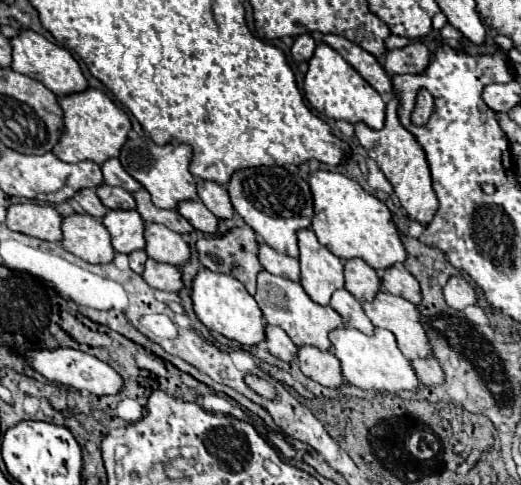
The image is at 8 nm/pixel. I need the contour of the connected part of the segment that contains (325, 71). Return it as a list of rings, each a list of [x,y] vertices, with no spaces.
[[[317,44],[313,58],[308,61],[308,70],[303,84],[305,99],[321,116],[333,120],[345,120],[351,124],[363,122],[373,130],[383,128],[385,120],[385,102],[379,92],[371,88],[355,68],[351,68],[333,48],[327,44]]]

